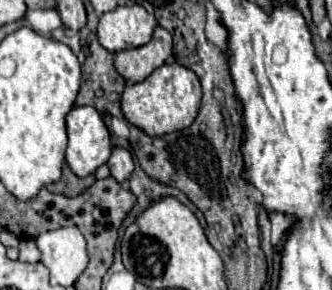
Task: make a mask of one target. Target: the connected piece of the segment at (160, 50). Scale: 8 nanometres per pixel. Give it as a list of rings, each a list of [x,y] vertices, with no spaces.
[[[157,27],[153,39],[147,45],[115,53],[115,69],[123,79],[139,83],[147,79],[157,67],[167,63],[171,57],[173,57],[171,33],[163,27]]]

